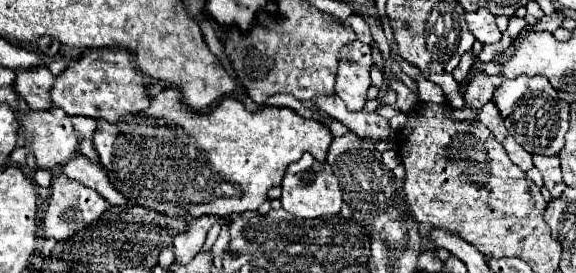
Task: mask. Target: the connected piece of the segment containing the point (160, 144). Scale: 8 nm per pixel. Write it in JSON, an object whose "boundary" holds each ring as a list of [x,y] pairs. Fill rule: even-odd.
{"boundary":[[[166,88],[152,96],[148,114],[142,114],[140,124],[110,124],[98,120],[94,148],[112,186],[120,194],[134,204],[168,216],[180,216],[184,220],[194,220],[204,214],[230,216],[242,214],[244,210],[258,210],[258,206],[266,202],[266,192],[272,186],[282,184],[288,164],[298,162],[304,152],[312,152],[318,162],[324,162],[332,142],[332,134],[324,124],[318,120],[306,120],[290,108],[262,108],[248,112],[242,102],[224,98],[210,112],[194,112],[182,104],[182,94],[176,88]]]}

